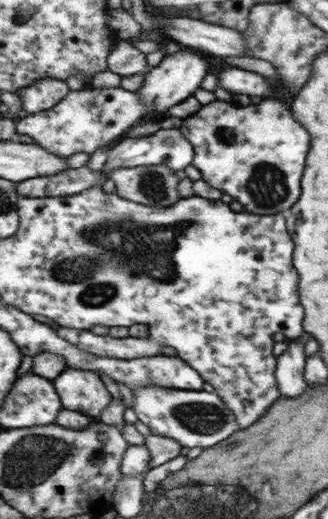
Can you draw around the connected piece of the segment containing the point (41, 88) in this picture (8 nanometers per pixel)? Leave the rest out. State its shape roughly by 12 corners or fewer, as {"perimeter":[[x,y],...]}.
{"perimeter":[[47,77],[19,90],[23,114],[50,110],[72,90]]}

